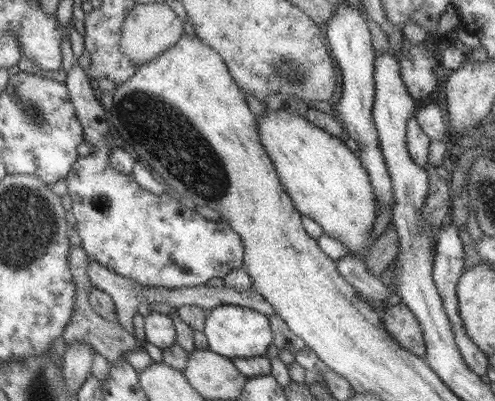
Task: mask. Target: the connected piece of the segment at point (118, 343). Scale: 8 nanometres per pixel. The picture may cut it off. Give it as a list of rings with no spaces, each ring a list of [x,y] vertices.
[[[71,245],[68,257],[69,270],[75,283],[75,300],[71,318],[65,325],[62,335],[65,345],[70,345],[73,341],[89,343],[98,355],[102,355],[105,360],[108,360],[109,366],[114,366],[116,362],[120,362],[120,357],[123,357],[126,352],[140,349],[140,344],[136,343],[135,338],[126,333],[117,321],[105,320],[90,307],[88,296],[89,291],[93,288],[93,283],[87,274],[87,265],[90,258],[86,255],[86,252],[80,246]]]

